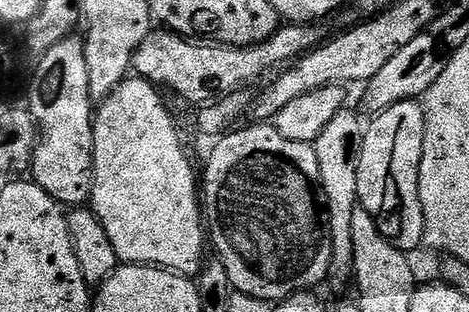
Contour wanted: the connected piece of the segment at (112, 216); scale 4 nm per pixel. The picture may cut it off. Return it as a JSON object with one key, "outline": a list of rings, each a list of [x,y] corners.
{"outline":[[[133,75],[119,83],[111,95],[107,95],[104,101],[96,106],[93,115],[93,192],[91,194],[91,208],[99,219],[103,231],[107,231],[107,239],[111,239],[111,247],[115,247],[115,255],[118,262],[131,265],[155,265],[159,269],[168,269],[180,273],[190,279],[196,278],[202,270],[206,260],[205,245],[207,249],[207,229],[203,224],[203,205],[199,200],[199,179],[193,175],[193,165],[185,155],[185,149],[181,146],[181,137],[177,134],[177,127],[165,107],[165,101],[160,97],[158,86],[144,81],[142,77]]]}

